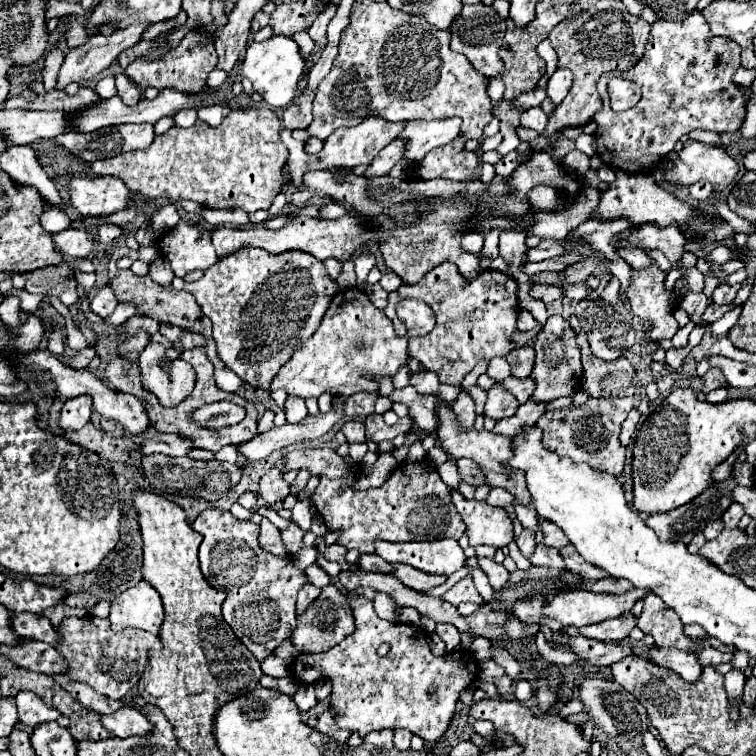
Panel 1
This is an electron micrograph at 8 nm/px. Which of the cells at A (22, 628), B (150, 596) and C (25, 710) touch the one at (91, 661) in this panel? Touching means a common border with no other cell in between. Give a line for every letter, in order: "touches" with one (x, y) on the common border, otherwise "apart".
A: touches (58, 634)
B: touches (129, 626)
C: apart

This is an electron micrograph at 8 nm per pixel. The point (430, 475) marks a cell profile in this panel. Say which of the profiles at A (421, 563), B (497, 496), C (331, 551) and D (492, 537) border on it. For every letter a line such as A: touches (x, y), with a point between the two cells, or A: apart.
A: touches (411, 540)
B: apart
C: touches (341, 545)
D: touches (457, 510)

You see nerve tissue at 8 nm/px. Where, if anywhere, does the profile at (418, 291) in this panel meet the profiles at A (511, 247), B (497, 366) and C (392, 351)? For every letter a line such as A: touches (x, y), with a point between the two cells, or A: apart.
A: touches (513, 278)
B: touches (496, 357)
C: touches (392, 324)

